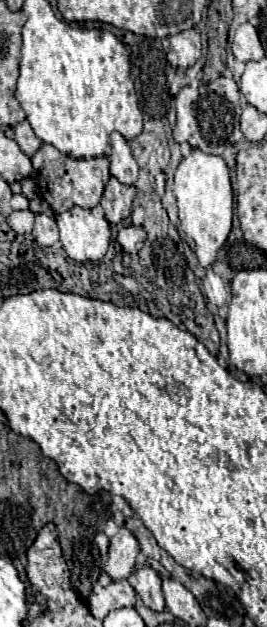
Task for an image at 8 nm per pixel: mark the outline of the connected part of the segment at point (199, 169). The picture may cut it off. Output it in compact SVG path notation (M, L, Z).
M192 150L190 156L184 158L176 168L174 196L178 204L180 226L186 232L188 246L198 256L202 268L212 266L220 246L226 242L232 228L234 196L232 196L230 172L226 162L220 156L210 156L210 154L202 154L200 150Z

